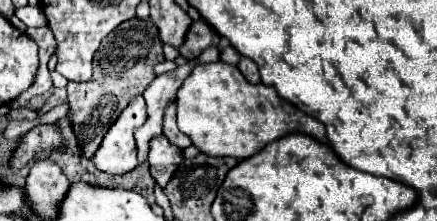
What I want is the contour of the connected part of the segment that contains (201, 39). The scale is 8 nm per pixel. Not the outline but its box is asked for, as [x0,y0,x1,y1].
[178,19,220,59]

